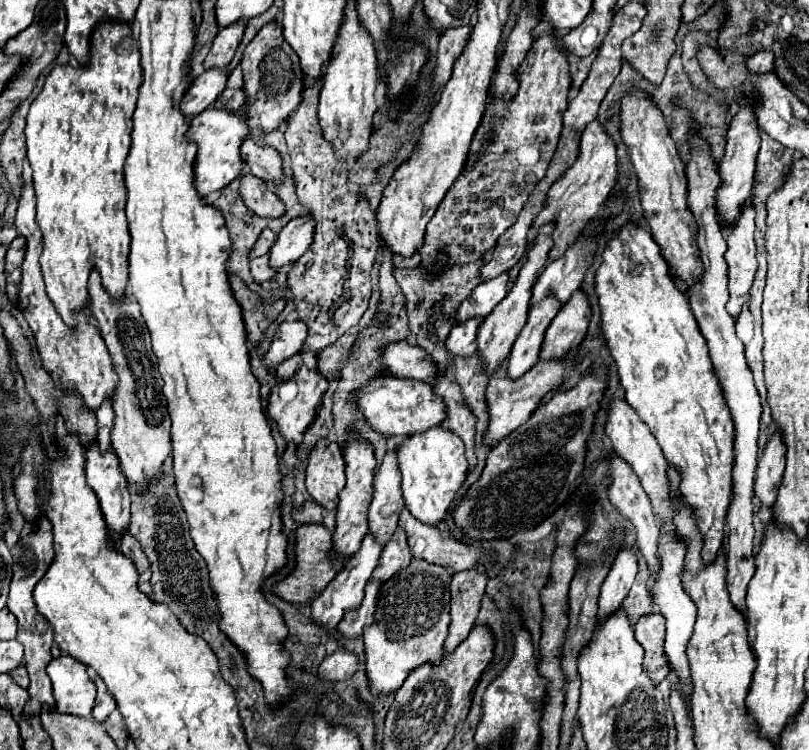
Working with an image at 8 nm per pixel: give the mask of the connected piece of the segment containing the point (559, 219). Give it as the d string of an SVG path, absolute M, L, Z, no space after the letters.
M591 121L583 135L581 135L581 153L573 167L565 171L563 177L555 181L555 185L549 189L545 205L541 213L535 217L535 223L531 225L531 231L527 235L527 251L535 245L535 239L539 235L539 229L543 225L553 225L553 249L549 251L549 261L559 259L565 255L565 251L575 243L577 235L585 227L585 223L597 215L599 205L607 199L613 185L617 181L617 159L615 159L615 143L605 133L603 125L599 121Z

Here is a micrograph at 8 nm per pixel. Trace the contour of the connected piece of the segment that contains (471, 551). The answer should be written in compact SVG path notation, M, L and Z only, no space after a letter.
M407 509L399 515L399 527L401 525L415 559L443 565L453 571L465 571L475 567L481 557L481 549L455 541L435 525L419 523L419 519L415 519Z

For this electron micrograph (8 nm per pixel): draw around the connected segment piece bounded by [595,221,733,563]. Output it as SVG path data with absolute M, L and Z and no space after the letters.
M627 221L617 235L613 235L601 255L601 265L595 273L595 293L599 297L601 331L611 351L625 399L639 413L643 423L651 429L661 445L665 459L675 465L681 475L681 493L685 501L695 509L699 531L703 533L703 561L711 563L725 537L725 515L731 503L731 467L733 467L733 423L727 411L725 399L719 389L719 381L713 373L713 365L707 353L707 343L697 327L687 297L679 291L671 279L669 267L661 255L659 245L651 233L635 221Z

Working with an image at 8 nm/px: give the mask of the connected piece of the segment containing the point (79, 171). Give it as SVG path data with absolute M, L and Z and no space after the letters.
M101 21L93 35L91 35L91 47L89 47L89 61L85 65L73 67L73 65L55 65L53 71L49 73L43 91L37 95L37 99L31 103L31 109L27 113L27 127L25 127L25 135L27 135L27 157L33 169L33 183L35 183L35 193L37 193L37 223L43 236L43 252L41 253L41 270L45 277L45 285L47 285L47 295L51 297L51 301L55 303L59 315L63 317L63 321L67 325L73 325L73 311L81 309L87 305L87 277L89 271L93 267L99 269L101 277L103 277L103 287L107 287L107 291L113 297L121 297L125 293L125 285L127 285L127 259L129 259L129 229L127 229L127 219L125 219L125 201L127 201L127 189L125 189L125 177L123 177L123 165L127 159L127 151L129 151L129 143L131 143L131 119L133 119L133 111L135 111L135 101L137 101L137 91L139 85L143 81L143 71L141 71L141 55L139 55L139 43L133 37L131 25L125 21Z

